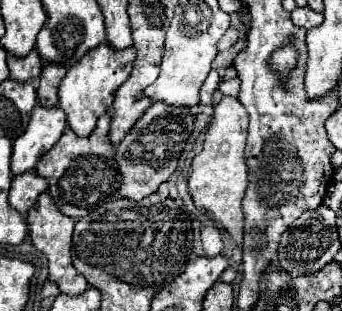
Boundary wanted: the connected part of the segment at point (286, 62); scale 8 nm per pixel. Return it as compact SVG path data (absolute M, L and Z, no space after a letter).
M292 46L280 48L280 50L276 50L274 56L272 56L272 68L276 68L278 72L284 74L284 72L288 72L290 68L294 68L296 58L298 58L298 54L296 54L296 50L294 50Z

